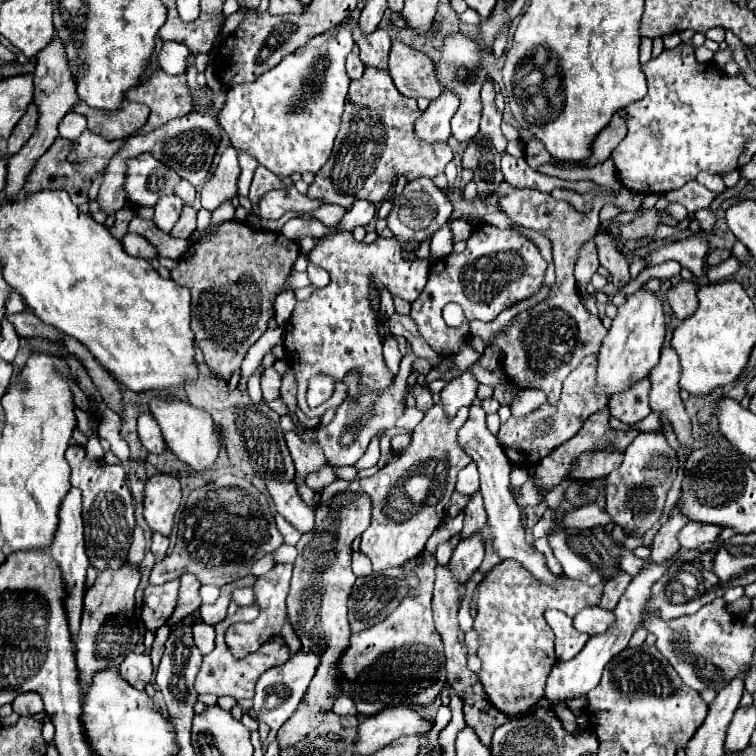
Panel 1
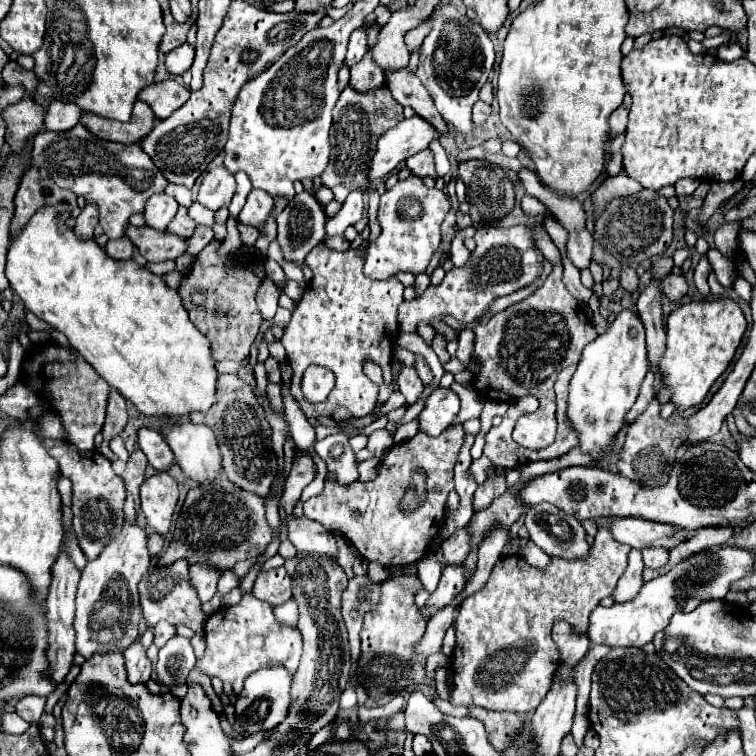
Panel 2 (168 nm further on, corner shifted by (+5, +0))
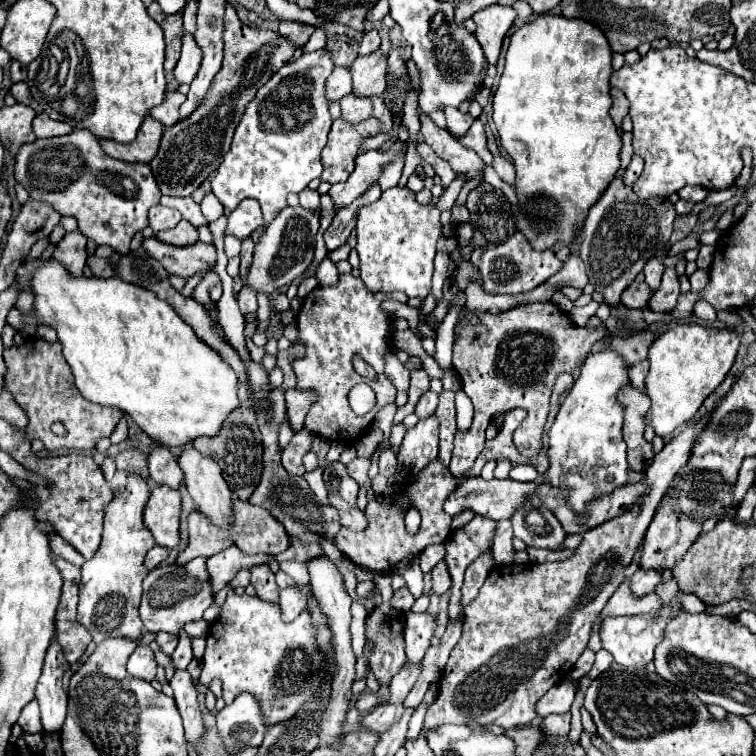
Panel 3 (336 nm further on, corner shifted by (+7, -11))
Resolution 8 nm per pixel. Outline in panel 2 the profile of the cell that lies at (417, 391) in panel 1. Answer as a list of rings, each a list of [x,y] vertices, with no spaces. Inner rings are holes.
[[[408,366],[402,368],[402,372],[398,376],[398,390],[404,394],[408,404],[414,404],[420,398],[424,384],[422,384],[422,380],[418,380],[416,368],[408,368]]]

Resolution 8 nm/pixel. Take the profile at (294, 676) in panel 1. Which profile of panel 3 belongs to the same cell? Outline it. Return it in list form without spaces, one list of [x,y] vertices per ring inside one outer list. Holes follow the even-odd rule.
[[[250,693],[238,695],[234,703],[216,713],[216,729],[230,755],[244,747],[260,747],[266,727],[258,701]]]

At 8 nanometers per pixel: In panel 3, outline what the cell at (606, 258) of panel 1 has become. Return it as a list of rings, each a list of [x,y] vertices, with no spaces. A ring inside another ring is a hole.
[[[632,283],[622,293],[622,305],[628,309],[644,309],[652,297],[652,289],[646,283]]]

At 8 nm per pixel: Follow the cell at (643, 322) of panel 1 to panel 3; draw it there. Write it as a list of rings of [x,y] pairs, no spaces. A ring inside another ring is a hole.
[[[614,351],[592,353],[582,365],[582,373],[574,387],[570,389],[566,401],[562,403],[554,425],[548,431],[548,471],[544,473],[544,483],[550,487],[560,487],[572,493],[566,493],[564,499],[572,505],[578,517],[586,517],[586,503],[600,497],[610,495],[616,487],[624,487],[628,483],[628,461],[626,461],[626,443],[622,439],[622,407],[616,399],[622,385],[626,385],[628,369],[622,363],[622,357]]]

